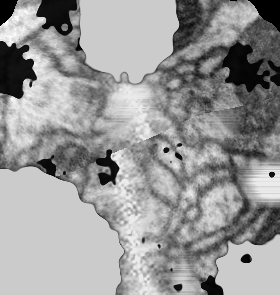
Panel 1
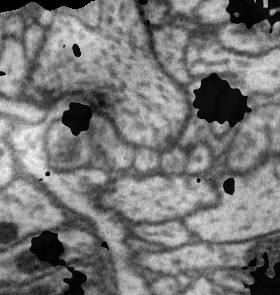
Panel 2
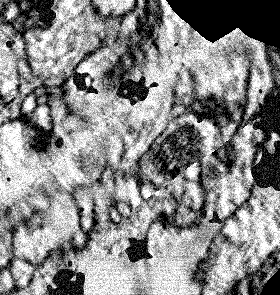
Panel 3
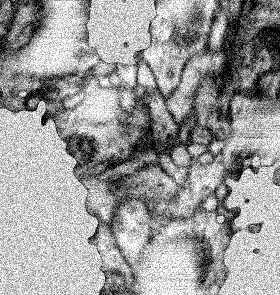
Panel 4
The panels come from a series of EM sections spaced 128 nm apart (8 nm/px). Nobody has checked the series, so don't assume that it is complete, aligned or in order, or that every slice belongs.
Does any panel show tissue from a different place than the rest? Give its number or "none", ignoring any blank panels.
2

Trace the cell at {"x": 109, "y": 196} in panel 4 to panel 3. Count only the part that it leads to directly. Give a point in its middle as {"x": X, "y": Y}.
{"x": 183, "y": 97}

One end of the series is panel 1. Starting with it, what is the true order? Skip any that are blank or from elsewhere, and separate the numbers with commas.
1, 3, 4

